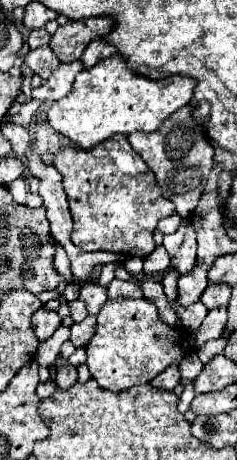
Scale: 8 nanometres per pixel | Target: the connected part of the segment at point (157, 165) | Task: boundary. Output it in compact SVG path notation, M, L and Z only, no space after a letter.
M185 106L171 114L165 126L161 126L161 130L153 134L129 134L127 140L131 148L145 160L149 170L155 174L163 196L175 204L177 212L183 218L187 218L187 214L195 210L209 172L213 168L213 146L205 138L201 124L191 118L191 106Z

